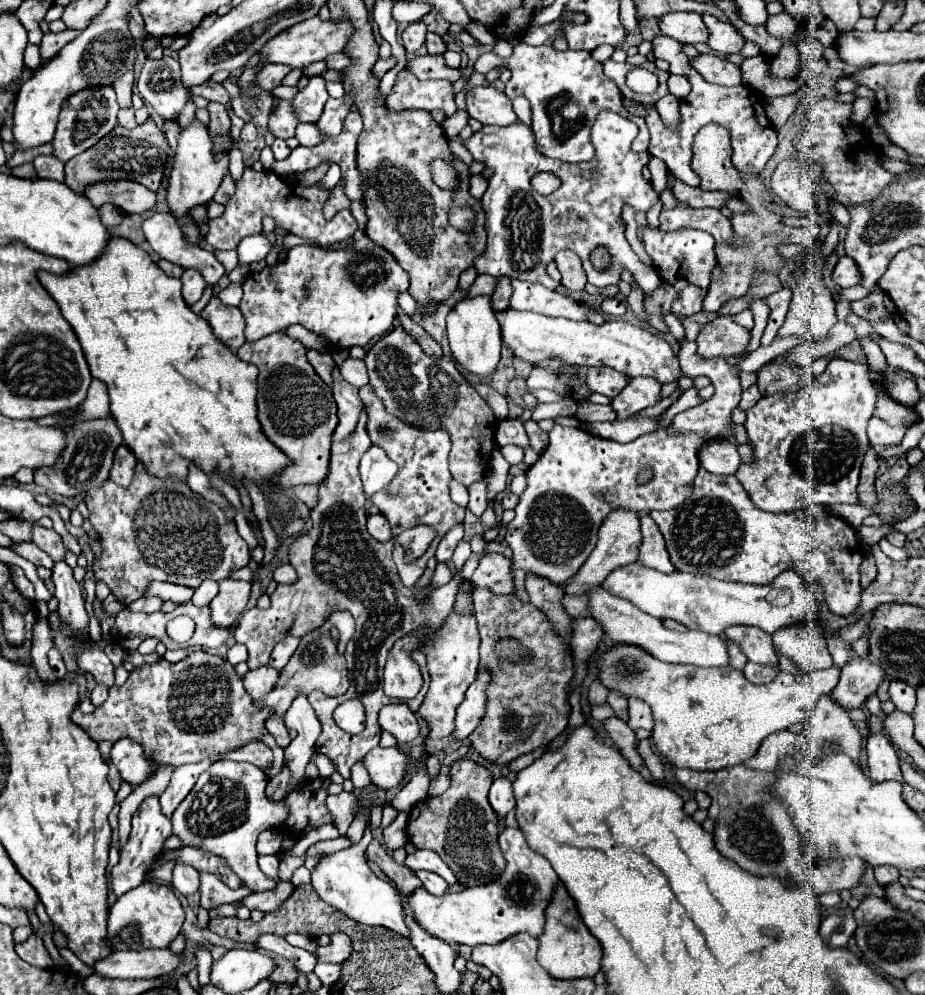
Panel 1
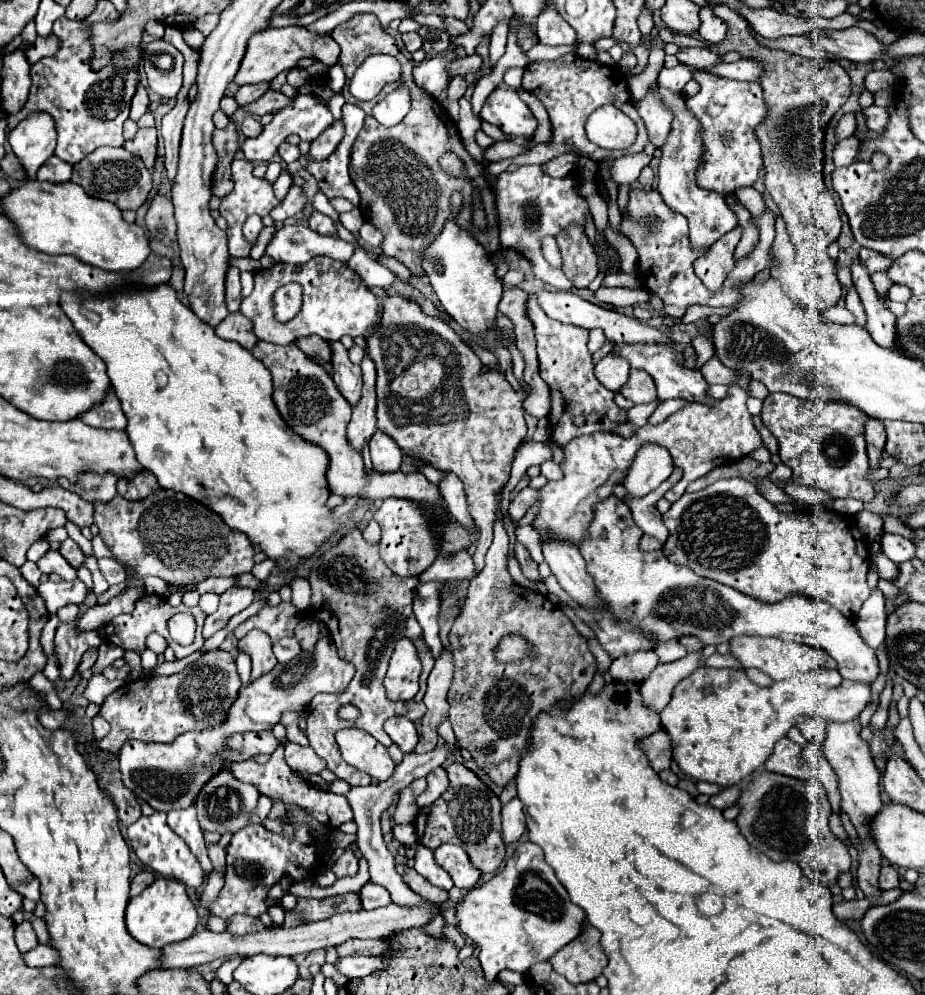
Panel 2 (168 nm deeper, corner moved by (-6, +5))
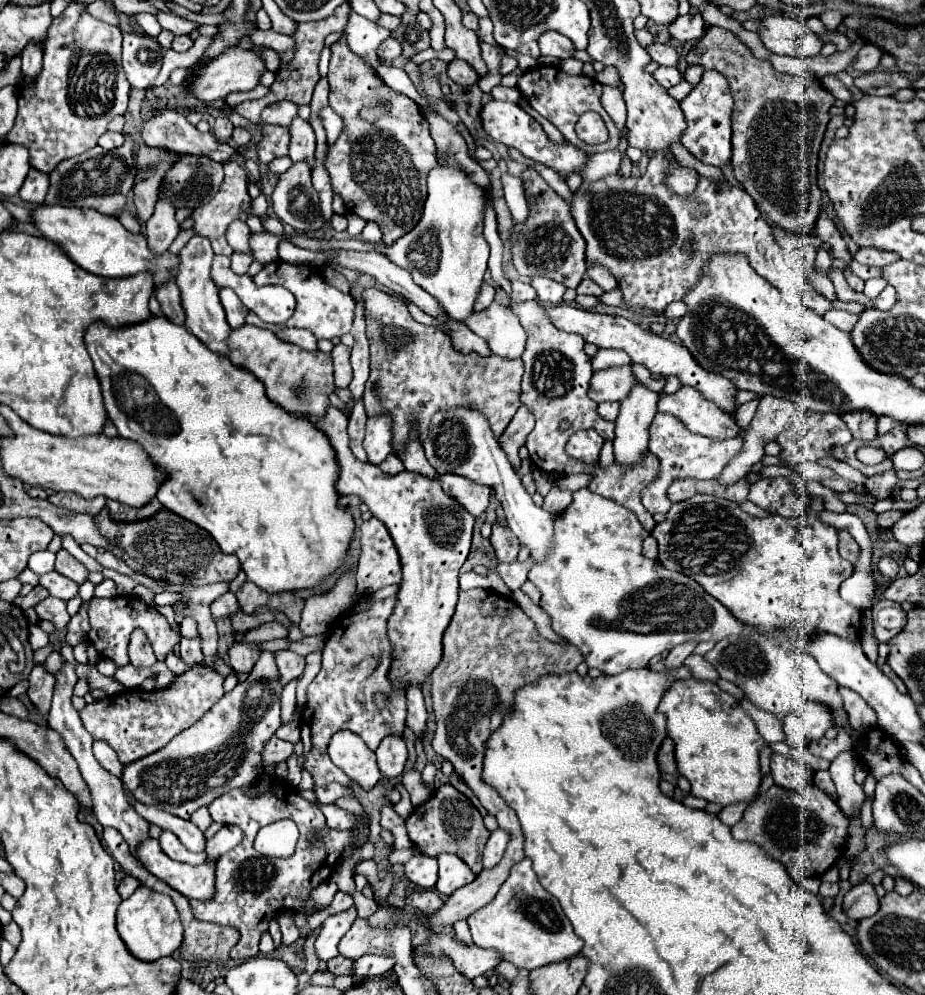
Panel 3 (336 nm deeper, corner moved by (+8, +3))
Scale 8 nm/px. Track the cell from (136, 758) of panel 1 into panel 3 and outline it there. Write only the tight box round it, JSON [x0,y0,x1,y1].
[123,655,283,819]

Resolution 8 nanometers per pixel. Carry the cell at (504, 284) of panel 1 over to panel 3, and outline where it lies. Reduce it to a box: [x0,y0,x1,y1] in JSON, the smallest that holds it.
[499,405,535,471]

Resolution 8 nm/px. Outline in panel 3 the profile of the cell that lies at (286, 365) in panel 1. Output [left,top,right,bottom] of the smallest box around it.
[307,407,475,691]

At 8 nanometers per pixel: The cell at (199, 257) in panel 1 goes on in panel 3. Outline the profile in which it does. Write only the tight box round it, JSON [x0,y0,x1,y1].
[219,289,249,329]

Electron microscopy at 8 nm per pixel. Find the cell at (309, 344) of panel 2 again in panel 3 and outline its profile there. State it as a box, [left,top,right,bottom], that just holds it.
[275,329,317,351]

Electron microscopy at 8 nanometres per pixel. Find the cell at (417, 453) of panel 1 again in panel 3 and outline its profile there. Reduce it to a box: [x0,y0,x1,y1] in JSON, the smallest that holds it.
[357,517,401,593]

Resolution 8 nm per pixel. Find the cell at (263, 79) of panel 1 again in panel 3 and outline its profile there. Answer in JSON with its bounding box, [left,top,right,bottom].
[211,115,233,143]

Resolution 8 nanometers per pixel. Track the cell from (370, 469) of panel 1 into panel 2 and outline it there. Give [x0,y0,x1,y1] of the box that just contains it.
[369,431,401,473]

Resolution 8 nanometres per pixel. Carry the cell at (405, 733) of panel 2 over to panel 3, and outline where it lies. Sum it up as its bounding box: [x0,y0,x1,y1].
[375,737,407,781]

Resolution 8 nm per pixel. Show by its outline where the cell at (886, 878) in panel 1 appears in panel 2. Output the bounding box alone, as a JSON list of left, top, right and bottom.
[879,865,899,891]

